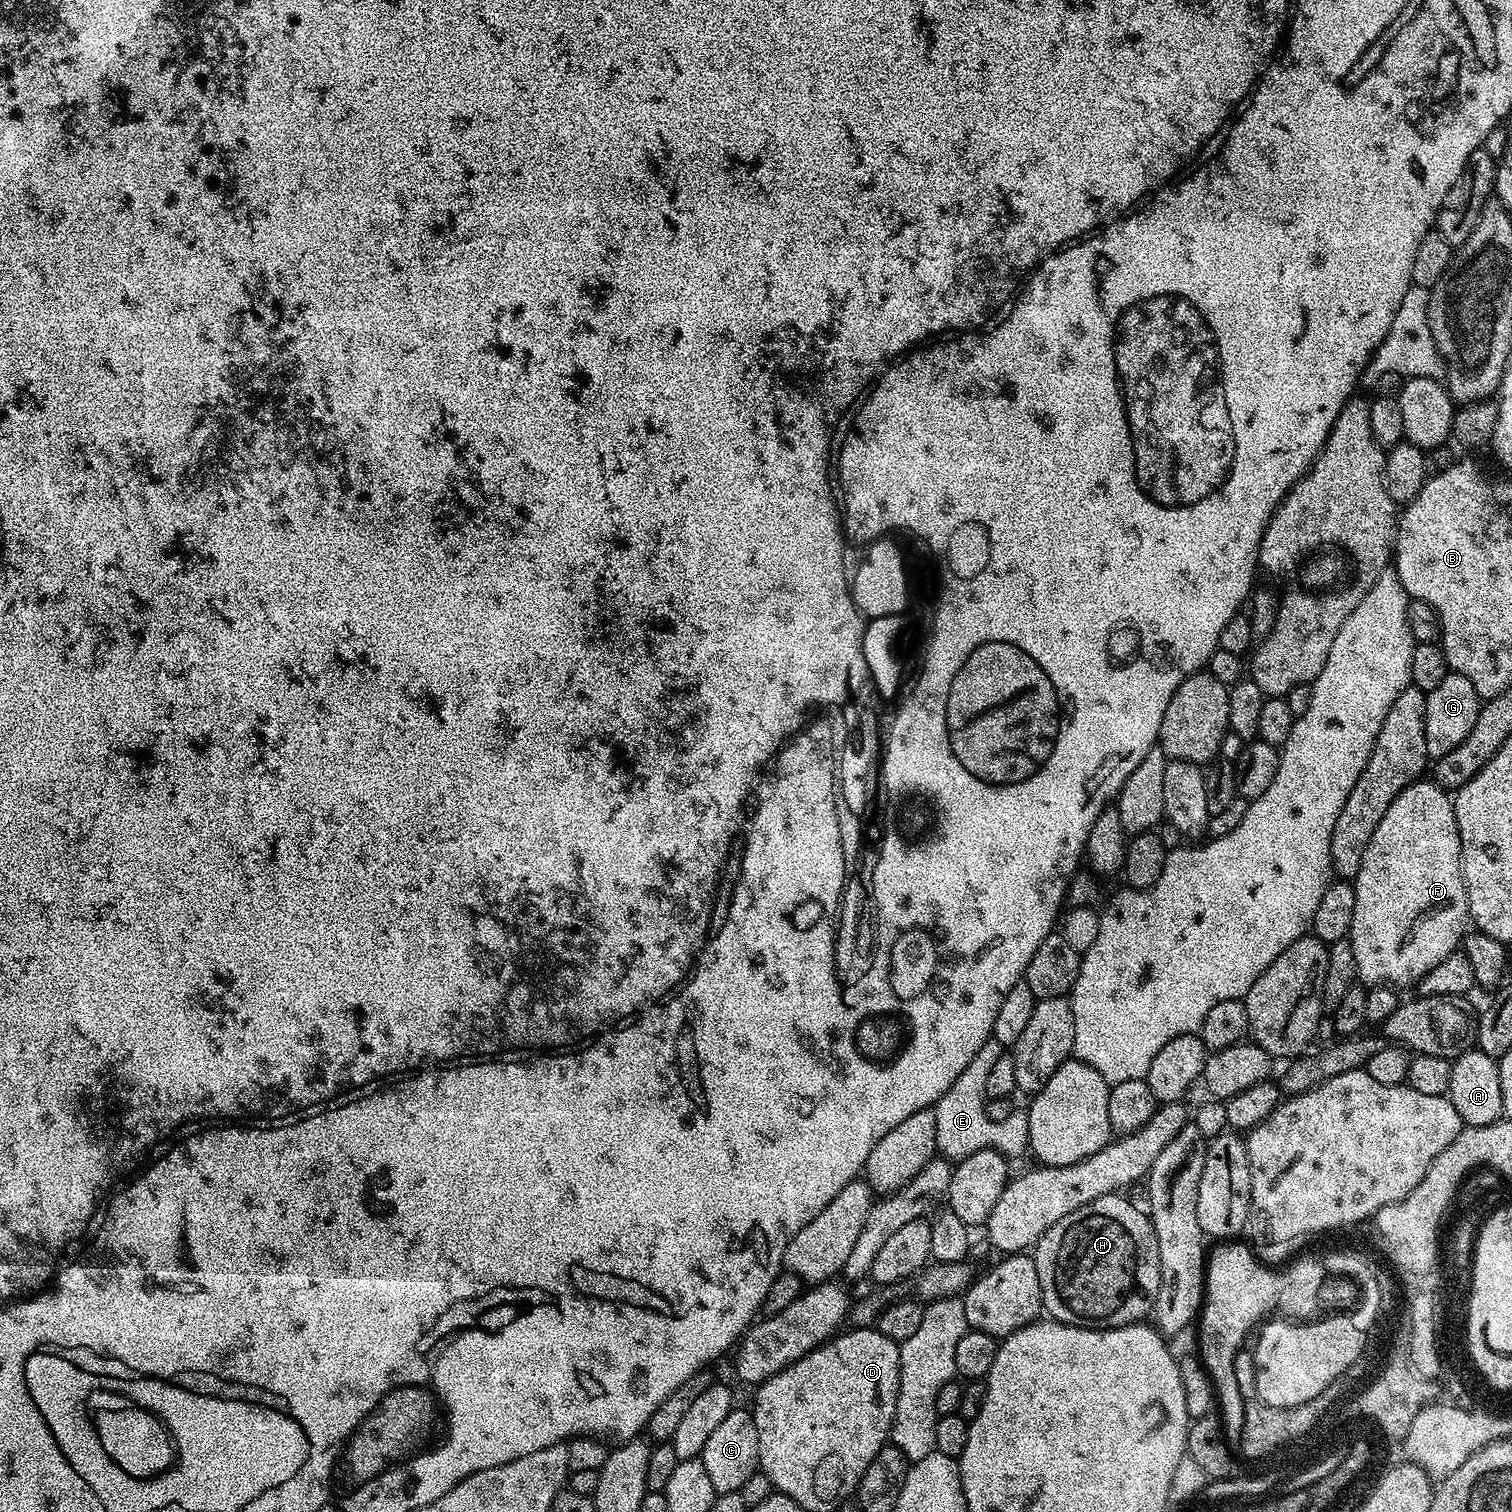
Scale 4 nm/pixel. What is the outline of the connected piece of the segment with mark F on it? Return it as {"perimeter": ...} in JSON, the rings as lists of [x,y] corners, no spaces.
{"perimeter":[[[1428,778],[1406,786],[1406,790],[1390,802],[1386,818],[1378,822],[1366,846],[1366,854],[1362,856],[1362,866],[1354,878],[1354,887],[1356,901],[1350,943],[1354,950],[1357,977],[1365,985],[1415,985],[1424,979],[1427,972],[1434,970],[1438,962],[1457,951],[1465,939],[1464,927],[1469,927],[1470,917],[1464,871],[1460,869],[1460,835],[1453,797]]]}

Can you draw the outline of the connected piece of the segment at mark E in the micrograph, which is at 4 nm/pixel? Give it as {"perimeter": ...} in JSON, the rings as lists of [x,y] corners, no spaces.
{"perimeter":[[[994,1039],[987,1040],[982,1046],[982,1050],[978,1050],[978,1054],[974,1054],[974,1058],[970,1058],[970,1066],[966,1066],[966,1070],[962,1070],[962,1074],[958,1074],[958,1078],[954,1078],[950,1090],[946,1090],[946,1094],[942,1094],[942,1098],[938,1098],[938,1102],[934,1106],[936,1151],[941,1157],[959,1162],[970,1154],[987,1148],[994,1148],[1009,1158],[1015,1158],[1015,1156],[1029,1151],[1027,1123],[995,1124],[990,1122],[990,1118],[986,1118],[986,1106],[989,1102],[986,1094],[986,1081],[990,1069],[998,1063],[998,1058],[1005,1055],[1005,1052],[1005,1045],[999,1044]]]}

